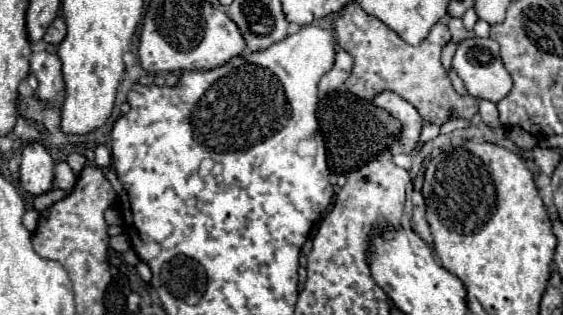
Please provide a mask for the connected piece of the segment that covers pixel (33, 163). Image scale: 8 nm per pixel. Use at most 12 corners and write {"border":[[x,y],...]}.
{"border":[[31,142],[21,152],[21,186],[45,194],[55,162],[47,148]]}

